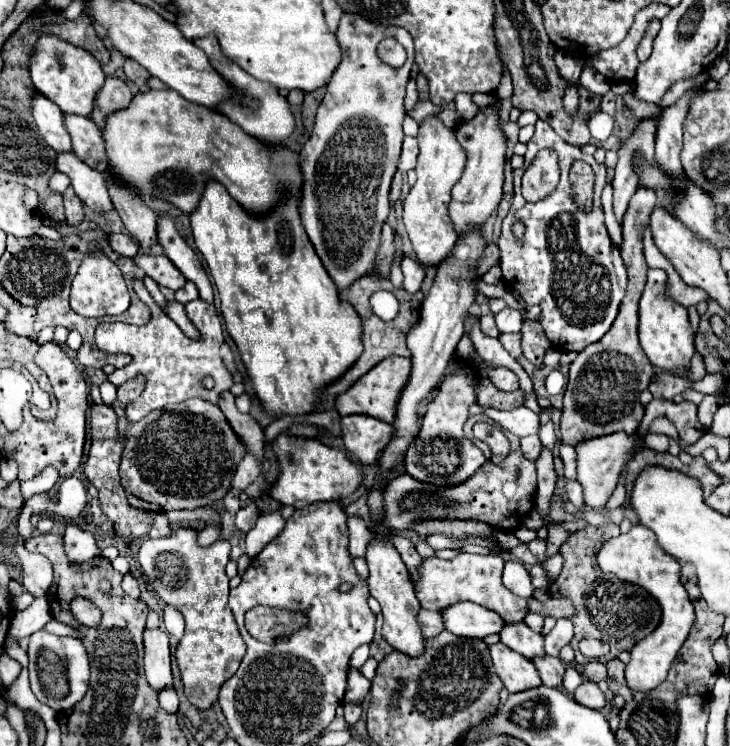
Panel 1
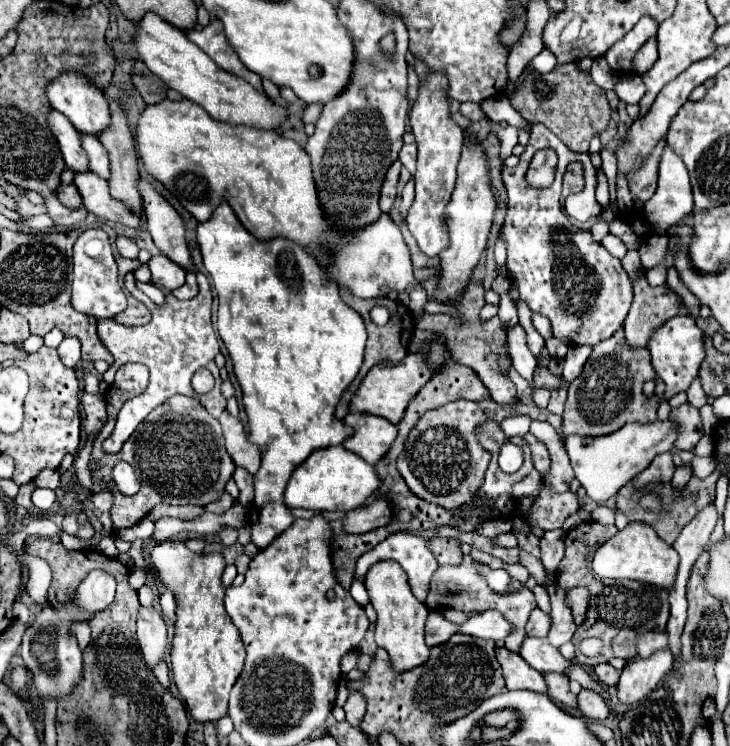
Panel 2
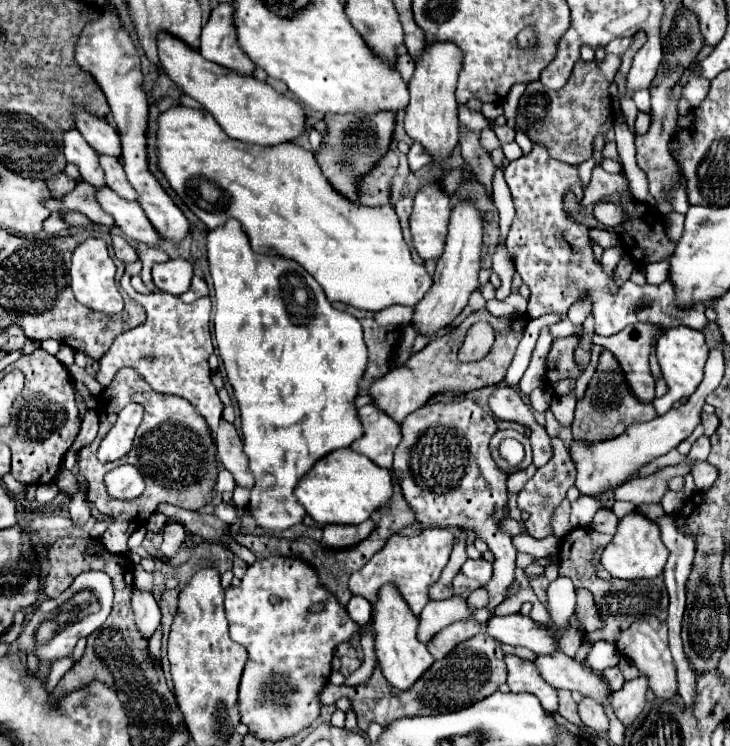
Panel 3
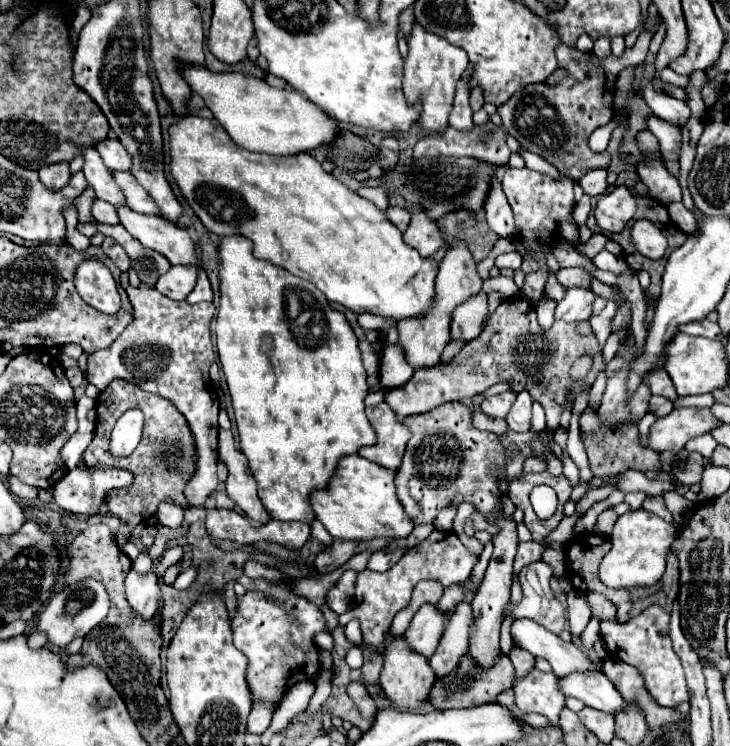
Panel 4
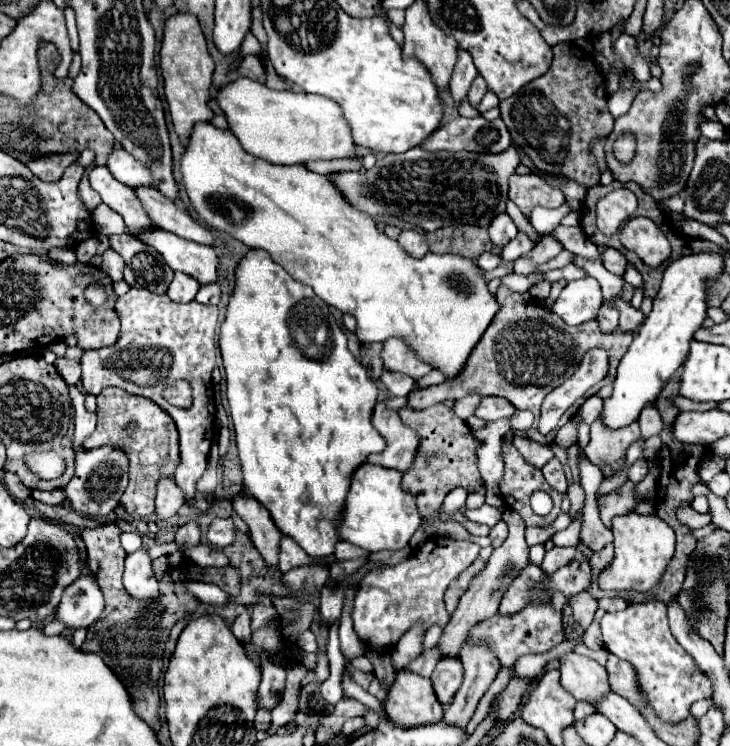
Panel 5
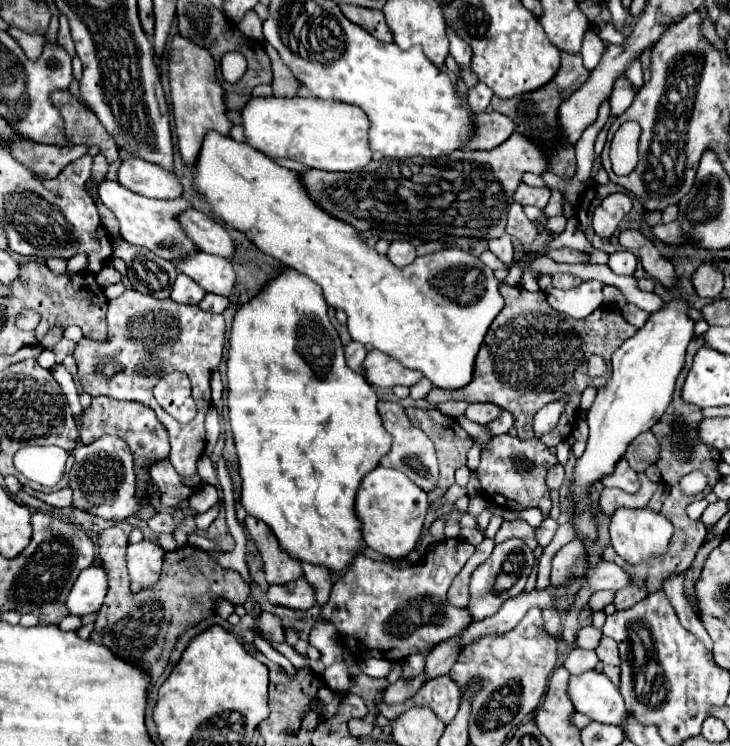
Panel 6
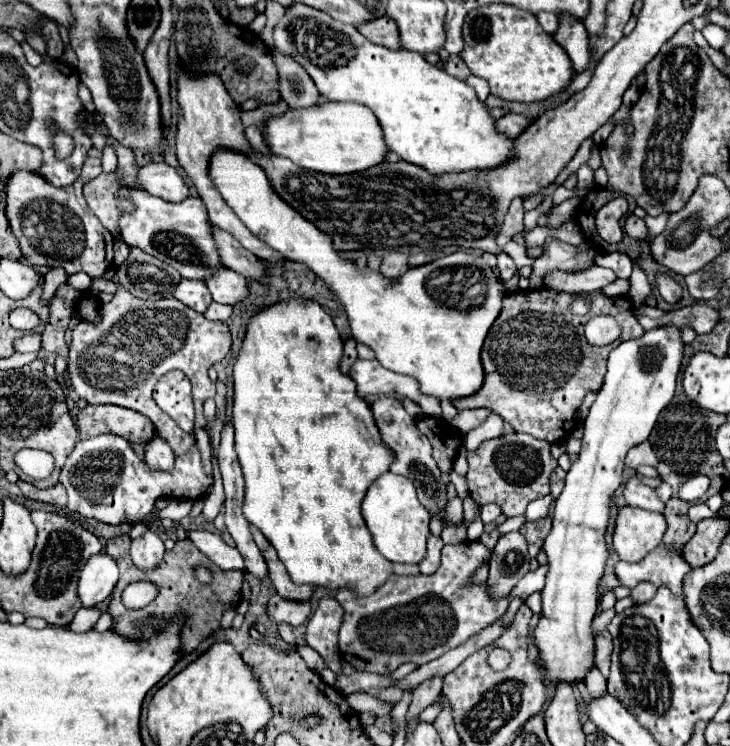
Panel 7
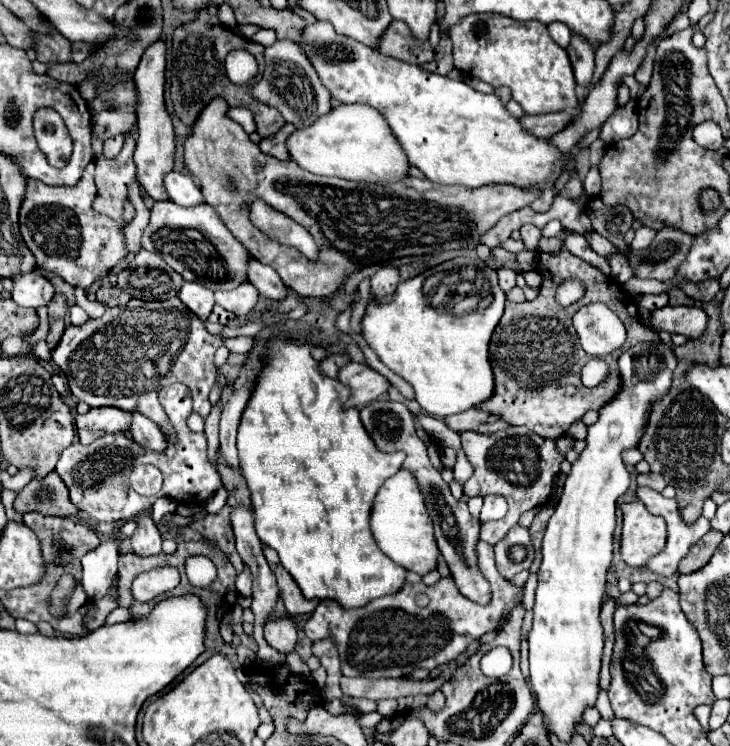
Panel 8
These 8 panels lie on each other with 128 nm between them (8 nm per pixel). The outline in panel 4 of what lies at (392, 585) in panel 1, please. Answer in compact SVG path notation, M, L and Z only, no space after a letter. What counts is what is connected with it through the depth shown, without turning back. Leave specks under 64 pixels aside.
M388 634L386 638L390 640L390 644L388 644L388 650L384 652L384 668L380 674L380 686L384 690L384 696L396 708L416 710L430 698L430 690L434 686L436 676L428 664L428 658L416 656L416 652L408 652L408 648L404 648L404 640L400 638L390 638Z

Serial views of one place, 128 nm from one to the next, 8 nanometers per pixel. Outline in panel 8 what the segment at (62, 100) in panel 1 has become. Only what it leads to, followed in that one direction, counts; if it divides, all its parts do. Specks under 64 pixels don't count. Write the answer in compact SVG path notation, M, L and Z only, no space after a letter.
M170 172L166 178L166 190L178 206L198 206L204 204L204 196L198 184L190 176L184 176L180 172Z

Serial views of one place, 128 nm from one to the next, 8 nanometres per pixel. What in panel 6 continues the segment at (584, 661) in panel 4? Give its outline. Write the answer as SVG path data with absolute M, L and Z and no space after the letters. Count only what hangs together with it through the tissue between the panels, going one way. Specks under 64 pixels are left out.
M588 670L582 676L570 676L568 696L576 712L586 714L594 722L626 728L630 714L618 688L602 672Z

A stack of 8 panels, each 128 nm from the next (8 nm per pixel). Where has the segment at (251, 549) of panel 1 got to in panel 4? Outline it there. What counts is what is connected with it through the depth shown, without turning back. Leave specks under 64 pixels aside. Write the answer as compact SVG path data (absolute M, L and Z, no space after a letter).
M224 236L222 244L220 244L220 308L218 308L218 318L216 318L216 340L218 340L218 358L228 382L228 392L232 398L232 408L234 408L234 418L236 418L236 426L238 426L238 438L240 438L240 450L242 454L248 458L248 466L258 482L258 496L264 502L268 514L274 520L298 520L298 522L306 522L312 524L314 510L310 506L310 494L312 490L324 490L338 466L338 462L344 456L356 454L362 446L374 446L376 444L376 432L372 430L366 414L364 414L364 398L368 394L368 384L366 384L366 372L360 360L360 350L358 350L358 340L350 328L350 324L346 322L344 314L328 308L328 300L324 298L324 294L312 284L312 282L304 282L296 276L292 276L290 272L286 272L284 268L274 266L268 260L258 260L252 254L252 242L244 236Z

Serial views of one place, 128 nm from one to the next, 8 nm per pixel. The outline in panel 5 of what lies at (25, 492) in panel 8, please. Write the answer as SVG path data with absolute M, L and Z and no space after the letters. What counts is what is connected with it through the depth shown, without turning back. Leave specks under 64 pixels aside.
M34 490L32 492L32 498L38 500L38 502L44 502L44 504L52 504L52 506L58 506L58 504L64 504L66 502L66 494L62 490L52 490L52 492Z

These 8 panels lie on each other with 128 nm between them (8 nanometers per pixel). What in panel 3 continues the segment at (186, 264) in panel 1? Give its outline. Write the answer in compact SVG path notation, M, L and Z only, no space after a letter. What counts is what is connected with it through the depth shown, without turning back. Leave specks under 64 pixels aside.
M106 10L100 14L100 20L86 24L76 42L76 64L96 80L96 84L100 86L100 90L108 100L118 134L122 138L122 166L126 170L128 182L138 192L138 204L144 208L156 232L164 240L172 240L178 244L188 234L188 220L148 168L148 144L146 144L148 98L146 92L142 90L144 78L140 68L140 56L116 12Z

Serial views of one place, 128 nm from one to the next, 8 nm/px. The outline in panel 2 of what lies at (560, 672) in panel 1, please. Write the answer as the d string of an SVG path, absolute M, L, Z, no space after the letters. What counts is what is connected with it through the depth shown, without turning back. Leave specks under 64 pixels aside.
M544 676L546 682L548 682L548 694L554 702L558 702L560 706L566 706L566 708L576 708L576 696L570 692L568 688L568 678L564 676Z

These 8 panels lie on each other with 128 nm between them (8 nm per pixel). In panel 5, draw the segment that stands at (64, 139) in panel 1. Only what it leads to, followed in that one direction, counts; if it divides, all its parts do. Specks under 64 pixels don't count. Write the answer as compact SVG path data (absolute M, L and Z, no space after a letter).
M96 166L90 172L90 184L92 188L102 196L102 202L116 210L126 224L126 232L130 236L138 236L140 232L146 232L150 228L156 228L156 224L150 220L148 212L144 210L140 198L136 192L124 184L120 184L108 168Z

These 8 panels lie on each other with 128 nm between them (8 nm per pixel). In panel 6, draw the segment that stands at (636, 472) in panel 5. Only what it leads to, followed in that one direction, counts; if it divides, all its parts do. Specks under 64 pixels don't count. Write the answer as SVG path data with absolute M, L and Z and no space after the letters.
M646 432L646 434L640 434L630 446L628 446L628 452L626 452L626 460L630 464L630 468L634 468L636 472L644 472L648 466L656 464L658 460L658 440L652 432Z

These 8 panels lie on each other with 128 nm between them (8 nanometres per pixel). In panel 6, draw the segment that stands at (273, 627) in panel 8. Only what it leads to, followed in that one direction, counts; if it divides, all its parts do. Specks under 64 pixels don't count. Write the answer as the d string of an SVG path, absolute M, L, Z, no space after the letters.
M300 578L286 586L270 586L268 602L292 610L308 610L316 604L316 598L312 586L304 578Z

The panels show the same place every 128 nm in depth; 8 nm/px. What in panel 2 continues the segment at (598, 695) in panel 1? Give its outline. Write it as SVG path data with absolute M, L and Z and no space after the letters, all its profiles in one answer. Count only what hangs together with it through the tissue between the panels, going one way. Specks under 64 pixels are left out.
M582 690L578 694L578 710L582 712L584 718L590 718L590 720L606 720L610 714L604 700L592 690Z

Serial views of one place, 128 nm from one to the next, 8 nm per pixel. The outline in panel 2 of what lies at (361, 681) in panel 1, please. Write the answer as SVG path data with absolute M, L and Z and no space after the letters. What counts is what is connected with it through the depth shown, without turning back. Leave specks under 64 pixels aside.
M350 690L350 698L344 704L344 712L346 712L346 722L356 728L364 716L364 698L354 690Z

